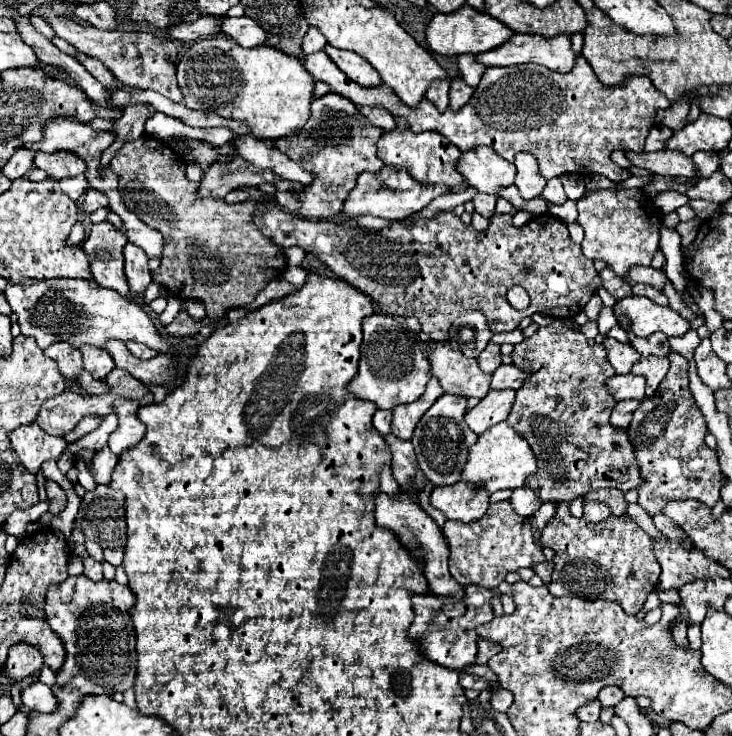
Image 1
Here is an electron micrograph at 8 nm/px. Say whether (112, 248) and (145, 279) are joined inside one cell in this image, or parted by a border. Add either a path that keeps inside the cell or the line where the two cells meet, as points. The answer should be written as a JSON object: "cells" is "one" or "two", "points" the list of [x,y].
{"cells":"two","points":[[128,242],[125,245],[125,248],[123,249],[124,272],[131,293]]}

